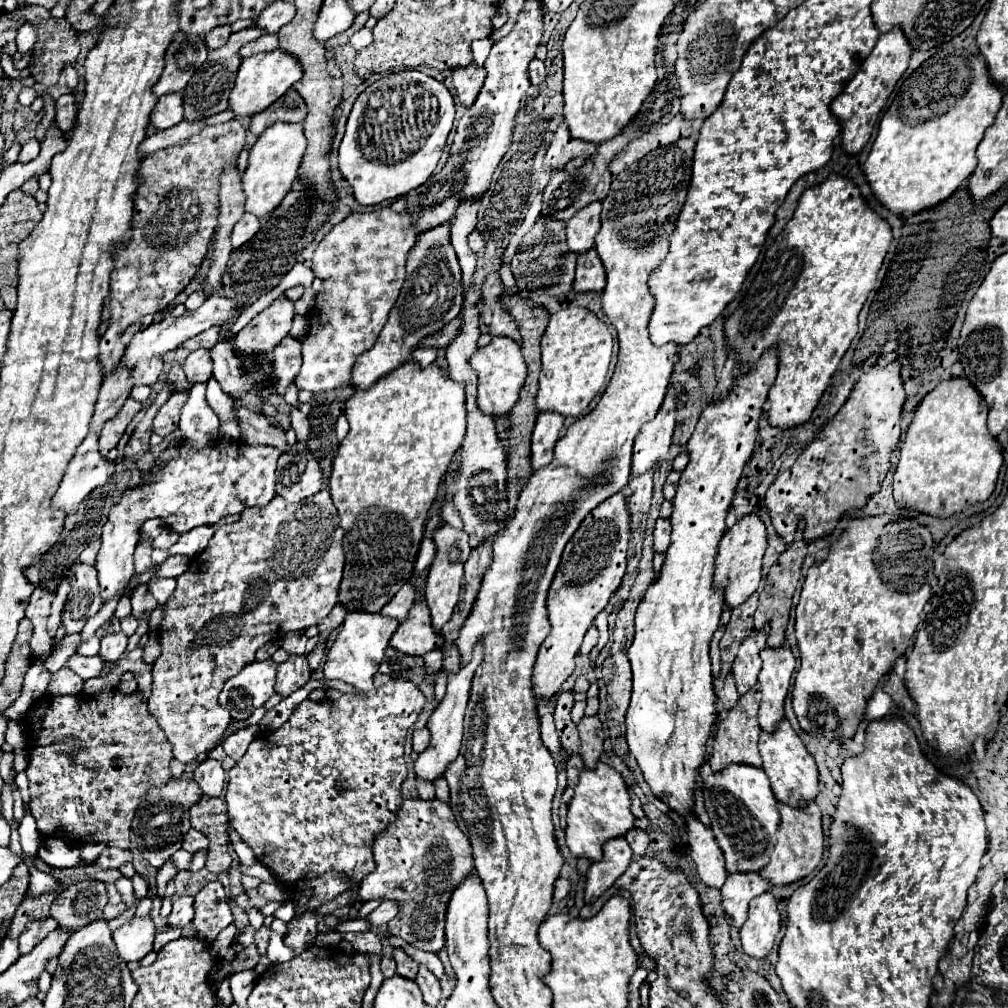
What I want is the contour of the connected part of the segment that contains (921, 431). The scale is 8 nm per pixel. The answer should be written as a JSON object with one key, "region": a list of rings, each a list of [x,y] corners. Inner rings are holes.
{"region":[[[949,379],[939,383],[915,409],[915,417],[905,433],[899,453],[899,465],[893,481],[893,495],[899,509],[913,509],[933,517],[953,517],[969,505],[983,503],[995,491],[999,469],[1003,463],[1001,447],[987,431],[987,407],[981,395],[973,391],[967,379]]]}

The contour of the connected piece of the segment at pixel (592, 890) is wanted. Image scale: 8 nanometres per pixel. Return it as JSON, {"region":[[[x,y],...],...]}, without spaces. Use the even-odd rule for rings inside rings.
{"region":[[[625,837],[609,839],[603,845],[603,859],[591,863],[587,869],[587,881],[585,881],[585,903],[597,901],[597,897],[611,887],[619,875],[629,867],[631,863],[631,847],[625,841]]]}

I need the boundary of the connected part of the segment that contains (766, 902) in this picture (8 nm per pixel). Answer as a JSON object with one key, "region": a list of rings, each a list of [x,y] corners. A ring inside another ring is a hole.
{"region":[[[771,893],[755,897],[749,905],[749,919],[739,931],[743,951],[755,959],[767,957],[773,949],[779,929],[781,913],[777,909],[777,897],[773,897]]]}

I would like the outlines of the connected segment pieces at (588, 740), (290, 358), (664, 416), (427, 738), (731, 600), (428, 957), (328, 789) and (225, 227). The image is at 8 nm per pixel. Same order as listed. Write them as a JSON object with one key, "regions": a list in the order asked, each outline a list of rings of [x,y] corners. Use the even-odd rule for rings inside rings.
{"regions":[[[[583,717],[577,725],[577,731],[581,737],[579,755],[583,757],[585,767],[593,769],[603,751],[603,725],[599,717]]],[[[285,337],[273,349],[273,373],[277,379],[277,393],[285,395],[287,387],[295,381],[297,371],[301,367],[301,341],[293,337]]],[[[669,387],[665,401],[657,413],[657,417],[641,427],[639,435],[635,437],[637,447],[633,449],[633,475],[637,477],[651,469],[663,455],[667,455],[671,447],[671,437],[675,429],[675,411],[677,411],[677,397],[675,389]]],[[[425,727],[425,729],[419,729],[419,731],[413,733],[413,749],[415,749],[417,753],[425,751],[425,749],[429,747],[429,743],[431,743],[431,733],[429,733],[427,727]]],[[[747,515],[739,519],[721,539],[719,555],[715,559],[715,577],[713,587],[725,593],[725,605],[729,609],[745,603],[759,587],[761,581],[761,559],[767,549],[767,531],[757,515]]],[[[385,933],[385,937],[389,939],[389,943],[393,945],[393,947],[399,947],[399,949],[403,949],[415,963],[419,963],[419,965],[423,965],[423,967],[427,967],[429,971],[433,971],[433,975],[435,977],[443,977],[445,975],[445,971],[443,971],[443,963],[441,963],[441,959],[437,957],[437,953],[427,953],[427,951],[419,951],[419,949],[415,949],[413,945],[409,945],[407,941],[403,941],[401,937],[395,937],[395,935],[391,935],[391,933]]],[[[377,673],[373,689],[367,693],[341,695],[329,701],[329,705],[327,701],[313,703],[305,699],[279,729],[261,731],[241,761],[229,771],[225,801],[233,829],[257,853],[257,861],[275,873],[279,885],[293,893],[311,891],[307,909],[287,923],[287,933],[283,937],[295,953],[305,951],[305,947],[311,947],[315,941],[315,911],[348,891],[350,883],[359,885],[365,875],[375,871],[371,847],[375,837],[395,821],[401,809],[401,783],[407,777],[403,759],[405,737],[423,705],[425,697],[419,687],[413,687],[407,679],[393,679]]],[[[225,165],[225,171],[221,175],[221,213],[219,223],[215,229],[215,249],[213,249],[213,265],[207,277],[207,295],[221,291],[221,277],[225,271],[225,265],[231,255],[231,229],[245,213],[245,193],[241,187],[241,175],[235,165]]]]}

